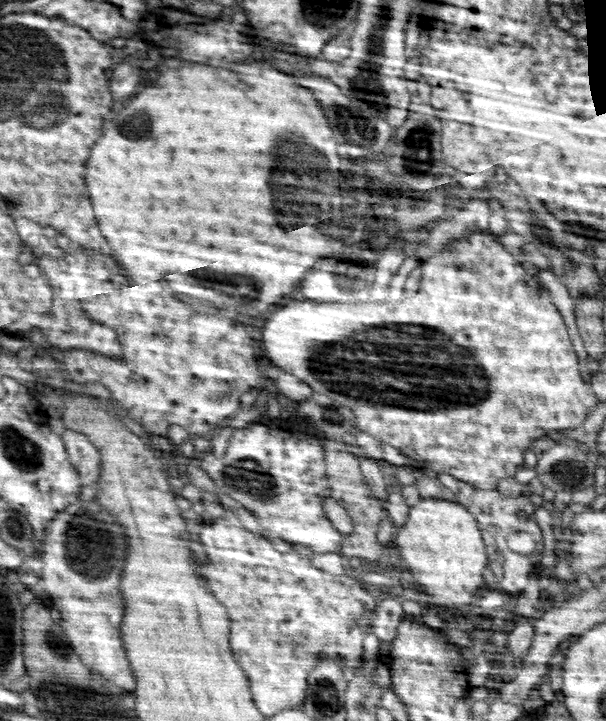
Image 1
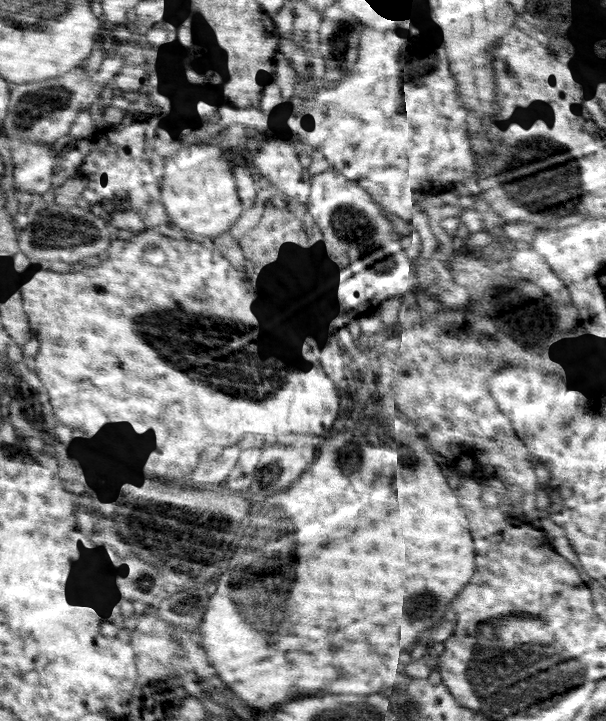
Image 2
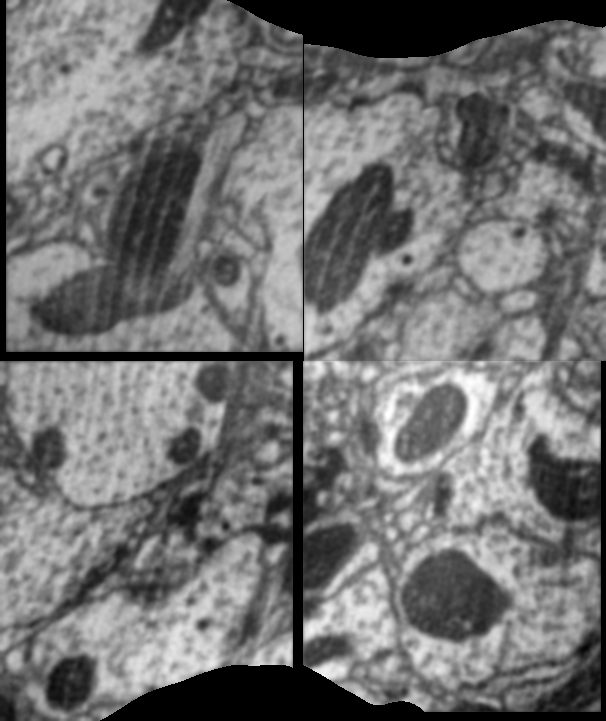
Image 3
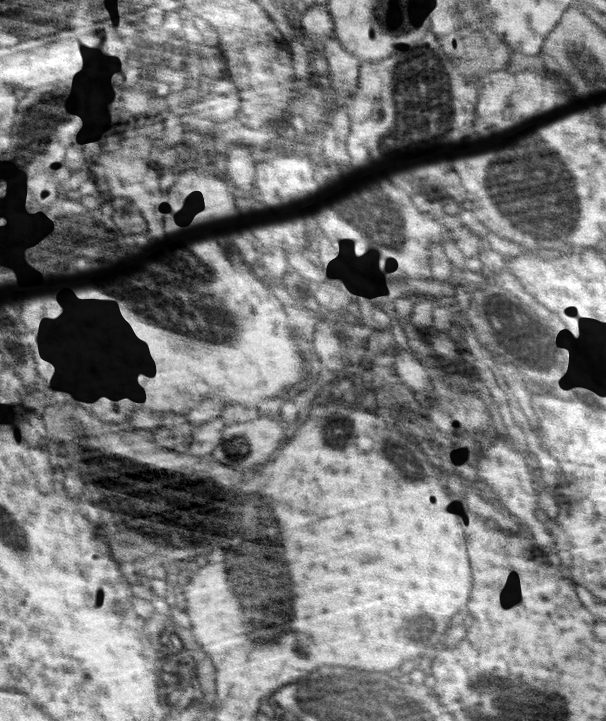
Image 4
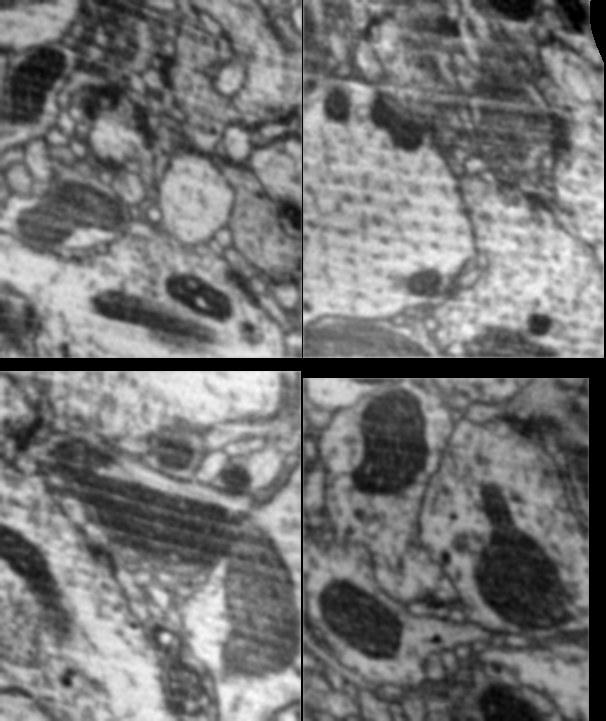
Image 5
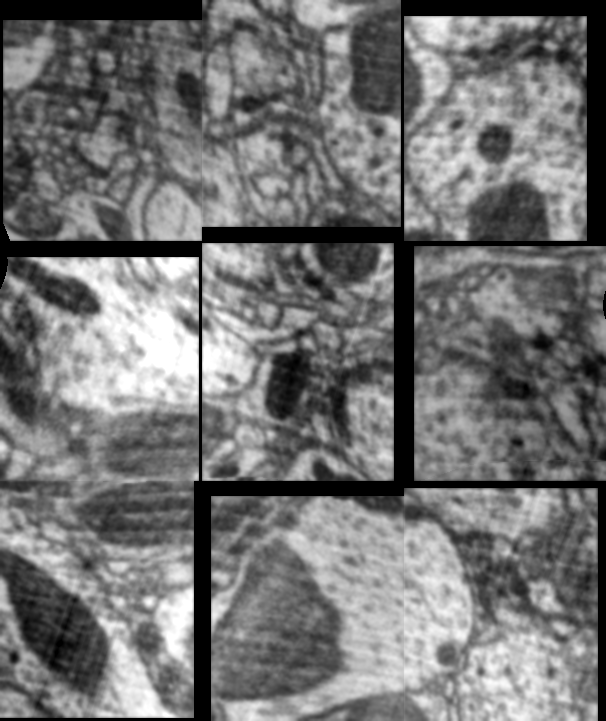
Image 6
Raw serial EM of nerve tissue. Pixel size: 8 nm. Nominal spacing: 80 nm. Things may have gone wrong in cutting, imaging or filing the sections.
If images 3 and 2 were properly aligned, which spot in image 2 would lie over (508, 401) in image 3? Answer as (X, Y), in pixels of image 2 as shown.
(337, 158)

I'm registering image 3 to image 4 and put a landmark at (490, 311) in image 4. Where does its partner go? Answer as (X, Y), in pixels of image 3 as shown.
(340, 531)

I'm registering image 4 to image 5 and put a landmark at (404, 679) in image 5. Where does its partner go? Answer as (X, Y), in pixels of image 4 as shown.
(411, 275)

